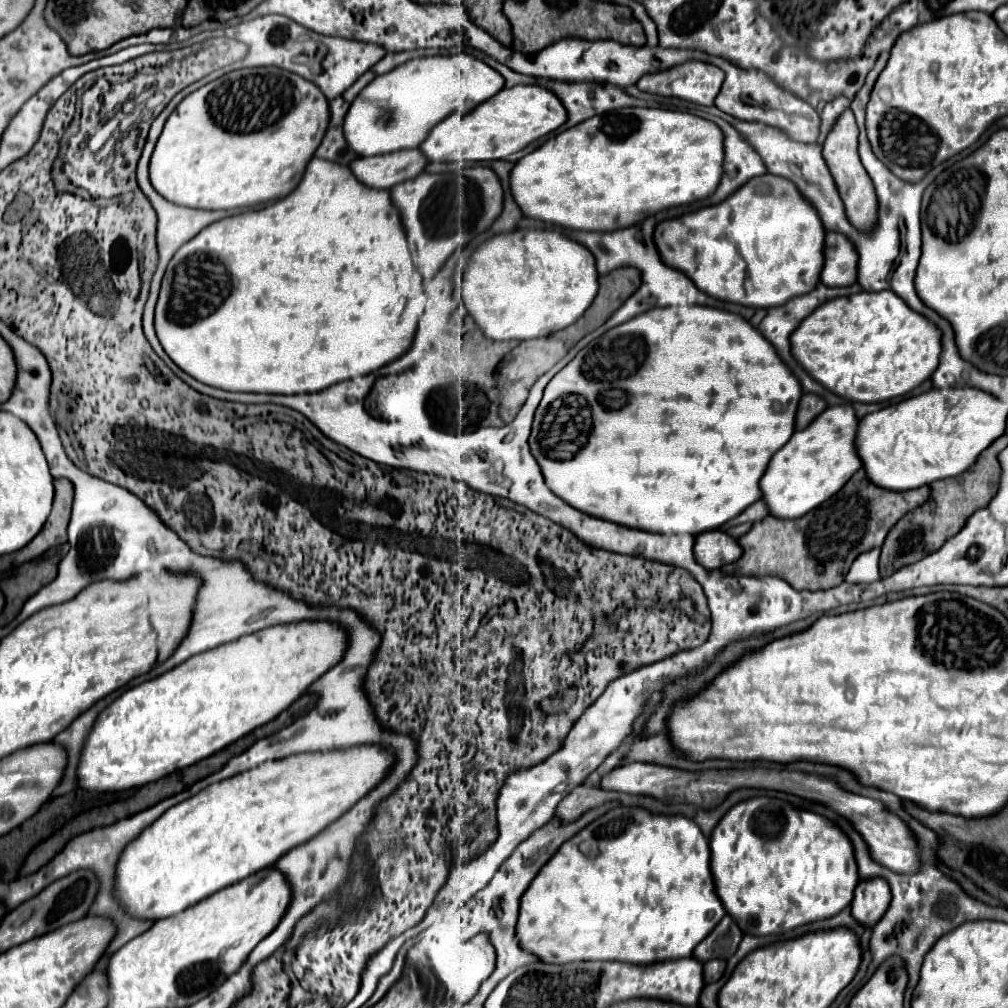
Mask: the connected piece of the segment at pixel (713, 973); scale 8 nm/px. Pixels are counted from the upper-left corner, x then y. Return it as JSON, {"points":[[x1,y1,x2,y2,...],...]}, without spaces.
{"points":[[712,959,712,961,706,961,704,963,704,981,706,983,714,983,722,977,726,969,726,961,724,959]]}

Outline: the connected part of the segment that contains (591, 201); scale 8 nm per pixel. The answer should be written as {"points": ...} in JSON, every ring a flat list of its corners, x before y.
{"points":[[626,107,610,111,610,115,594,115,518,159,510,171,510,191,530,219,576,231,614,231,640,223,662,209,712,195,722,175,722,159,722,131,714,123,680,111]]}

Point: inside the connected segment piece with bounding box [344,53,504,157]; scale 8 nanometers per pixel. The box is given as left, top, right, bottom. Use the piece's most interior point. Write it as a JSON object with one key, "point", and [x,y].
{"point":[396,111]}

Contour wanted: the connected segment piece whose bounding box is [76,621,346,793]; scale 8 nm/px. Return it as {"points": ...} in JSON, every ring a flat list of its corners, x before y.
{"points":[[326,621,274,625,254,635,246,635,244,639,194,655,168,673,128,689,94,721,76,767,76,785,88,793,126,791,154,783,178,769,214,755,288,709,320,675,340,661,346,649,344,641,344,631]]}

